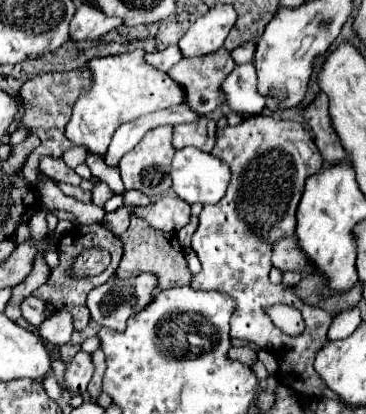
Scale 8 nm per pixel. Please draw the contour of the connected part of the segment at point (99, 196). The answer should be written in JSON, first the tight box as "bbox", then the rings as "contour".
{"bbox":[91,183,113,207],"contour":[[[99,183],[99,185],[95,187],[95,191],[91,193],[91,203],[95,203],[95,205],[103,207],[103,205],[105,205],[105,201],[107,201],[109,197],[113,197],[113,191],[111,191],[105,183]]]}

